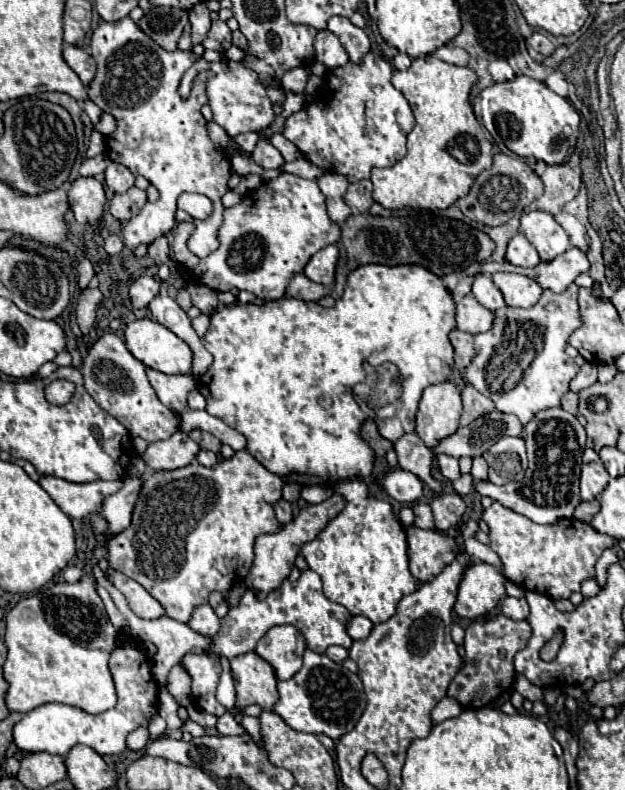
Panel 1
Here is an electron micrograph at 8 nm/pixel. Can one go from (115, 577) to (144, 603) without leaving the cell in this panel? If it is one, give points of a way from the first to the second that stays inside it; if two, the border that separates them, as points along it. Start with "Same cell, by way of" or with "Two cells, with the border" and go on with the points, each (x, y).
Same cell, by way of (128, 592)

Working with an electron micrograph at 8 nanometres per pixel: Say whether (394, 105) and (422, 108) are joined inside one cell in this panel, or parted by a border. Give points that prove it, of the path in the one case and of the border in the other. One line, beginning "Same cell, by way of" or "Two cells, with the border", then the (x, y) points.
Two cells, with the border (399, 161), (407, 153), (407, 134), (411, 132), (415, 125), (415, 117), (403, 93), (399, 92), (391, 82), (393, 70)

